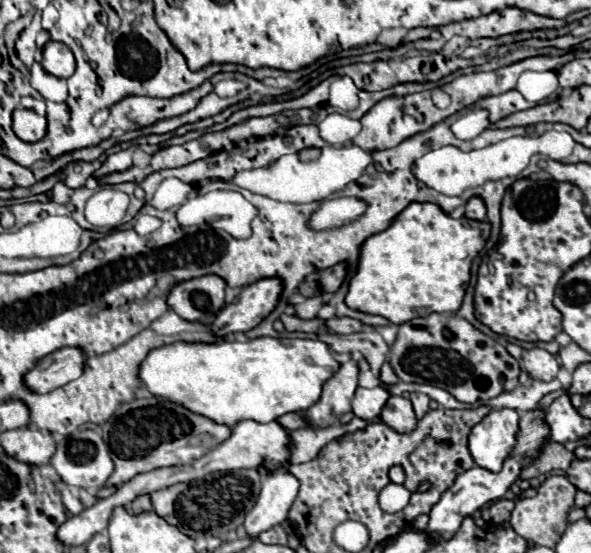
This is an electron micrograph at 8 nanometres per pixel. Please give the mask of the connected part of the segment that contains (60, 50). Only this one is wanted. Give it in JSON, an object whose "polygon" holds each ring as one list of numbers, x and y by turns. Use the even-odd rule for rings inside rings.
{"polygon":[[50,40,44,48,42,48,42,68,46,72,50,72,52,76,58,76,58,78,70,78,74,74,74,68,76,68,76,60,72,56,72,50,66,46,66,44,60,44,60,42,54,42]]}

